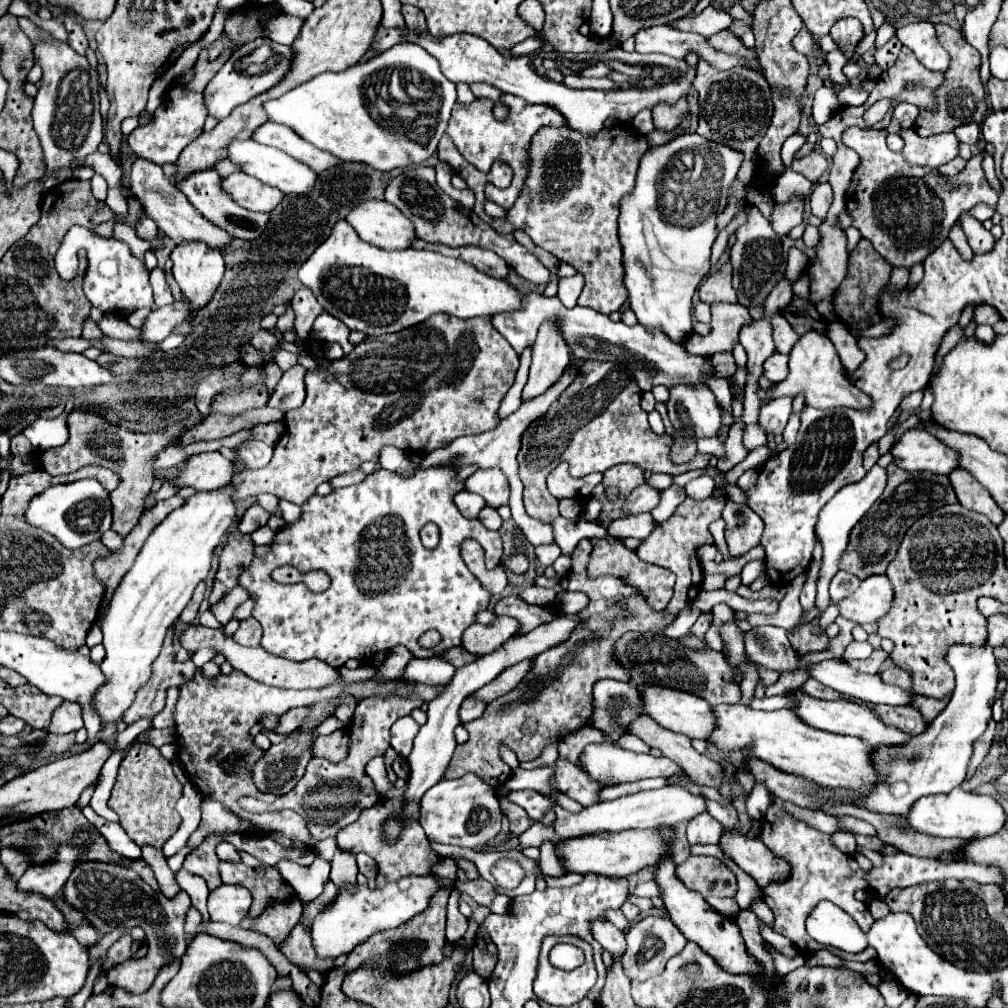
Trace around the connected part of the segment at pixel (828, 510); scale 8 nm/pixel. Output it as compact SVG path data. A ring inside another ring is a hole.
M875 465L867 473L865 479L861 479L859 483L853 483L853 485L847 485L847 487L839 489L839 493L831 501L827 501L825 507L821 509L819 521L817 521L817 527L815 527L815 533L817 533L817 537L819 537L821 545L823 545L823 565L821 565L821 571L819 571L819 577L817 577L817 599L815 599L815 607L819 609L819 615L811 621L813 627L819 627L819 619L821 619L823 611L831 603L831 599L829 599L829 583L831 583L833 575L839 571L839 559L841 559L841 553L847 549L849 533L857 525L857 521L869 511L869 507L877 501L877 497L883 493L885 483L887 483L885 469L881 469L879 465Z

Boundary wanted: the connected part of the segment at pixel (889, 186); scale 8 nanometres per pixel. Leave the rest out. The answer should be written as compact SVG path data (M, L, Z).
M845 129L843 143L859 143L857 151L861 157L861 165L855 169L847 191L847 211L861 235L869 239L891 265L909 269L913 263L925 261L925 257L947 239L947 233L961 211L967 211L981 201L995 207L999 195L989 187L981 167L985 151L973 155L955 179L945 179L937 169L905 163L901 153L893 153L885 145L885 137L887 131Z

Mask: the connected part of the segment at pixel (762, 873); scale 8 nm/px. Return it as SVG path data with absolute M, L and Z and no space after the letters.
M735 829L721 835L719 847L725 857L733 859L745 873L749 873L759 887L785 879L789 871L789 865L783 859L773 857L773 853L763 845L761 839L743 835Z

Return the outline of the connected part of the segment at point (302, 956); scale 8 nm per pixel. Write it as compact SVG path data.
M299 921L299 925L293 927L289 937L279 945L279 951L299 969L315 969L319 973L329 973L335 969L335 959L319 959L315 955L313 943L311 943L311 931L305 929Z

